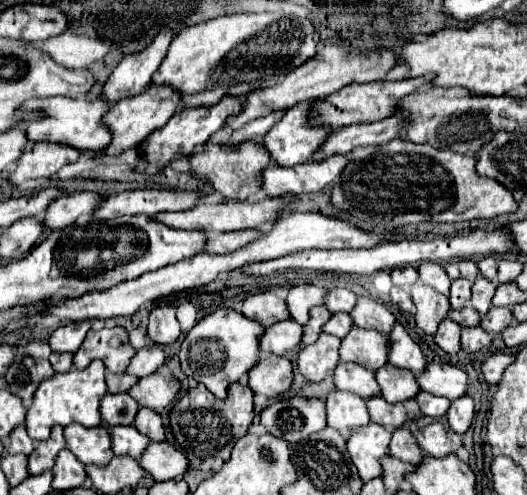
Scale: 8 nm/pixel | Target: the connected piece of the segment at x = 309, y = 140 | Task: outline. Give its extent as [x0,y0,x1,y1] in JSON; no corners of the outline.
[259,100,331,166]

